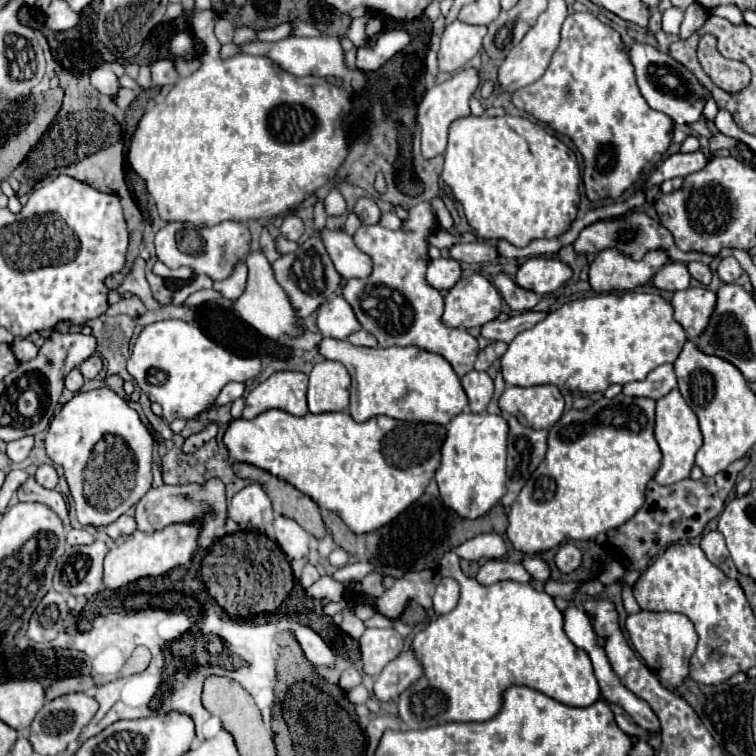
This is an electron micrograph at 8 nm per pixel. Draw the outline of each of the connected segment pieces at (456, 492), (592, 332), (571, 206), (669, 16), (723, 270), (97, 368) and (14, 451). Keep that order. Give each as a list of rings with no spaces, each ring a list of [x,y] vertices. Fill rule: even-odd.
[[[461,412],[449,422],[435,480],[441,500],[461,518],[475,520],[487,514],[507,492],[507,432],[505,418],[489,412]]]
[[[607,292],[607,294],[595,294],[589,298],[581,298],[581,300],[573,300],[563,304],[561,308],[549,312],[541,322],[537,322],[531,330],[525,330],[521,334],[515,336],[515,340],[509,344],[507,352],[501,358],[501,372],[507,384],[513,386],[539,386],[539,384],[555,384],[559,390],[567,388],[571,392],[583,392],[583,394],[593,394],[593,392],[605,392],[611,384],[627,384],[627,382],[635,382],[635,380],[643,380],[647,378],[647,374],[651,370],[655,370],[657,366],[665,364],[665,362],[675,362],[677,356],[681,354],[683,344],[687,342],[687,334],[685,330],[679,326],[679,322],[675,322],[673,318],[673,306],[659,294],[653,292]]]
[[[465,116],[465,118],[459,118],[455,120],[451,126],[449,126],[449,138],[447,138],[447,150],[443,154],[445,162],[443,162],[443,172],[441,172],[441,180],[445,182],[445,186],[451,188],[455,200],[461,204],[463,212],[465,212],[465,218],[469,222],[469,226],[475,230],[475,234],[483,240],[491,240],[491,242],[497,242],[497,240],[507,240],[511,242],[513,246],[527,246],[531,240],[537,240],[537,238],[557,238],[561,236],[575,220],[577,216],[577,204],[579,204],[579,178],[581,178],[581,172],[579,172],[579,166],[577,166],[577,158],[573,154],[573,150],[569,150],[561,140],[557,140],[555,136],[547,134],[539,124],[523,118],[523,116]]]
[[[669,8],[669,10],[663,12],[663,32],[679,34],[681,22],[683,22],[683,10],[679,10],[679,8]]]
[[[729,256],[729,258],[721,260],[721,264],[717,268],[717,274],[719,274],[721,282],[727,284],[727,282],[735,282],[743,274],[743,268],[739,266],[739,262],[733,256]]]
[[[97,354],[91,356],[91,358],[87,358],[87,360],[79,366],[79,370],[81,370],[81,374],[83,374],[85,380],[93,380],[93,378],[97,378],[99,372],[101,372],[101,368],[103,368],[103,364],[101,364],[101,358],[99,358]]]
[[[33,436],[19,438],[19,440],[7,444],[7,456],[9,456],[13,462],[23,462],[23,460],[29,456],[31,448],[33,448]]]

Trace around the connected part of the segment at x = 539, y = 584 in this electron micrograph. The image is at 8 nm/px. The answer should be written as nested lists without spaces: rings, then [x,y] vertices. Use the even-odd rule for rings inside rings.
[[[533,556],[533,558],[523,560],[523,568],[531,574],[531,586],[535,586],[537,590],[543,590],[545,582],[549,578],[549,564],[545,560],[541,560],[539,556]]]

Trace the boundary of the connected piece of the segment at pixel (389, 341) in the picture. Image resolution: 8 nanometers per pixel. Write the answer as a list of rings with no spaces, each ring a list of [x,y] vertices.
[[[421,202],[409,210],[409,220],[405,220],[403,230],[395,232],[379,224],[361,226],[353,234],[353,240],[365,254],[371,256],[373,272],[363,280],[347,280],[343,284],[343,298],[347,298],[347,302],[353,306],[361,326],[377,338],[379,346],[419,346],[441,354],[453,366],[455,374],[463,378],[473,370],[479,344],[477,338],[465,328],[449,328],[443,324],[443,296],[425,280],[425,270],[429,264],[425,238],[435,228],[437,220],[429,210],[429,202]]]

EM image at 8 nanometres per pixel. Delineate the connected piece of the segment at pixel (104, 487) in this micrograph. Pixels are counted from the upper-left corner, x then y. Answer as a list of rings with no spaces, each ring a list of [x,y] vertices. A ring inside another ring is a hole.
[[[107,386],[77,394],[63,406],[49,426],[45,450],[55,464],[65,468],[81,526],[115,522],[151,488],[153,436],[139,414]]]

